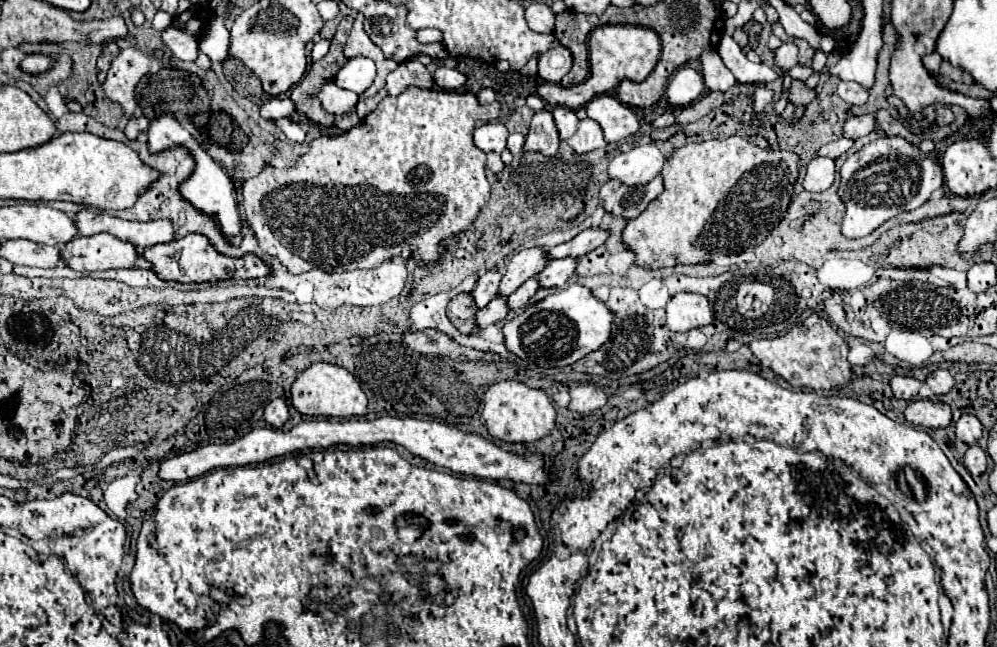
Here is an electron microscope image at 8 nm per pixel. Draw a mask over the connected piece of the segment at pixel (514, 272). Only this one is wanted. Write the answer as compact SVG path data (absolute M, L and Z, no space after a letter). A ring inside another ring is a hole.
M529 248L513 254L511 260L507 262L497 296L513 294L527 278L537 276L545 268L545 264L547 264L547 254L543 248Z

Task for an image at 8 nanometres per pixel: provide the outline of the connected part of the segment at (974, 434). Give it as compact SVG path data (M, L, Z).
M963 414L955 424L955 436L965 444L975 444L981 438L981 422L973 414Z

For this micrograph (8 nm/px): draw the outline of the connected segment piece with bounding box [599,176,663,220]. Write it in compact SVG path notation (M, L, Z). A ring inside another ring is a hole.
M657 176L651 184L643 188L627 188L625 184L619 184L617 180L609 180L601 186L599 198L601 198L605 212L631 220L639 216L647 208L647 204L655 200L661 192L663 192L661 176Z

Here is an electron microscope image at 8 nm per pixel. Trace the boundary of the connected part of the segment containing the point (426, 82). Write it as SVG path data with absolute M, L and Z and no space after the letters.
M401 62L389 76L385 90L389 96L399 96L409 86L417 88L433 88L433 78L427 68L419 62Z

